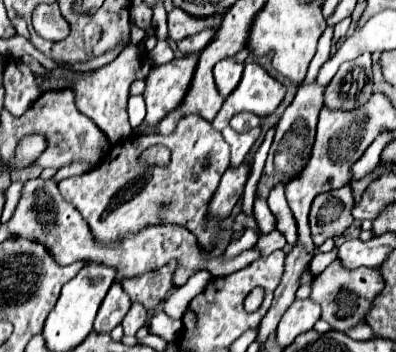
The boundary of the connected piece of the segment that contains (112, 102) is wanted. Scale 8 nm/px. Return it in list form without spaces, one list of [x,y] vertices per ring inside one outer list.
[[[130,20],[132,44],[122,50],[122,54],[108,66],[96,70],[96,72],[64,72],[64,70],[52,70],[52,76],[60,76],[60,78],[68,78],[72,80],[72,90],[76,90],[76,106],[82,114],[86,114],[108,138],[110,144],[122,142],[132,134],[130,122],[128,122],[128,112],[126,112],[126,100],[130,94],[130,86],[134,80],[146,76],[150,72],[150,62],[146,58],[140,58],[136,52],[136,46],[145,35],[146,32],[138,28],[132,20]]]

